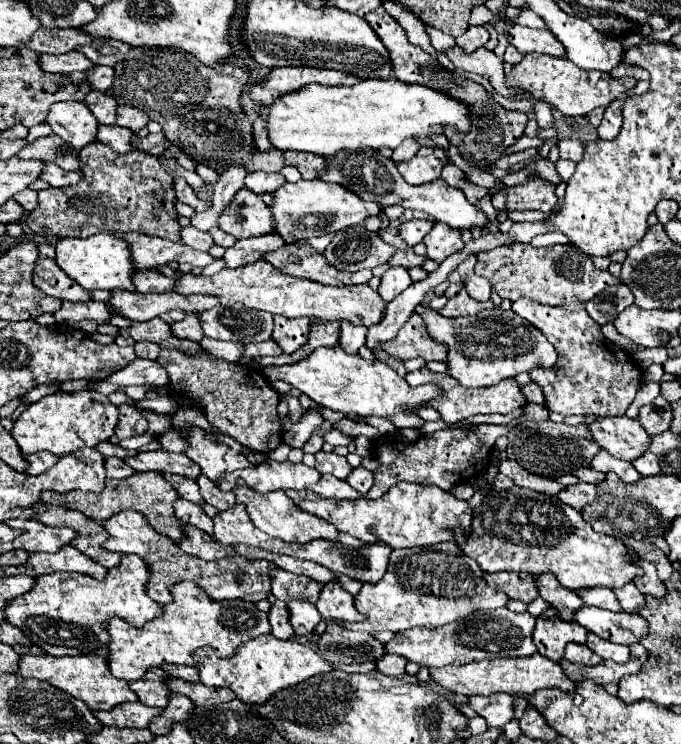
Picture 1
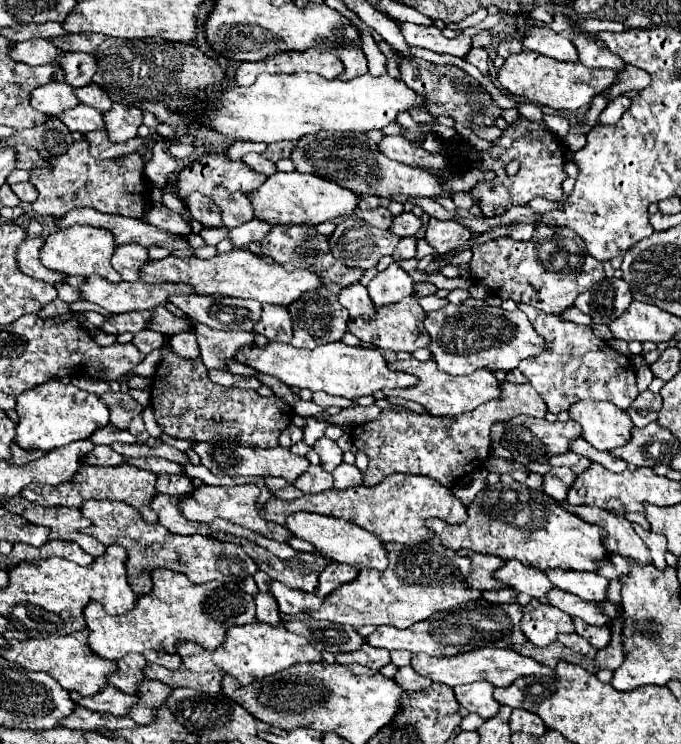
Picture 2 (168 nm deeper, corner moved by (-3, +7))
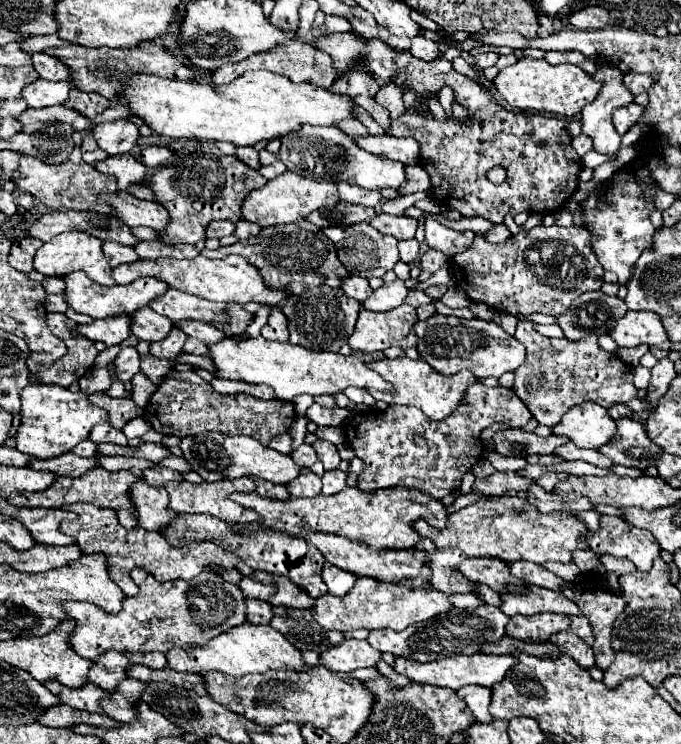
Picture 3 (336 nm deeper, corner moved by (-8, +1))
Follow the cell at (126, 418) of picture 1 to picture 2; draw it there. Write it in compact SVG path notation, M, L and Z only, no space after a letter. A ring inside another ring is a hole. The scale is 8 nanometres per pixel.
M104 392L100 396L100 400L108 406L110 410L110 422L116 426L116 428L128 428L130 420L134 416L140 416L142 414L142 406L130 398L130 394L124 394L124 392Z

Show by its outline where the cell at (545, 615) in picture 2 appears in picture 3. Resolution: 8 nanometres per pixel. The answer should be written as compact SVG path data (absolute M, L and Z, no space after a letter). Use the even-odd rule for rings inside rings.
M563 614L513 616L507 624L507 636L525 642L547 642L551 634L561 630L569 630L569 616Z

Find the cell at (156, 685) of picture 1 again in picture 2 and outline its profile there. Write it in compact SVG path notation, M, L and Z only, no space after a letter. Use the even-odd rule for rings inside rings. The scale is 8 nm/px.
M128 654L122 660L116 662L118 670L108 676L108 684L126 692L126 694L136 694L138 684L144 680L142 668L146 666L146 660L142 654Z

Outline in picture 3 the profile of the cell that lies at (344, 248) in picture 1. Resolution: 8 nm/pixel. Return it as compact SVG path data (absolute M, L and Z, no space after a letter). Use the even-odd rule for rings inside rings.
M365 222L347 226L343 240L337 242L335 248L349 274L359 274L363 278L381 278L399 260L397 240Z

